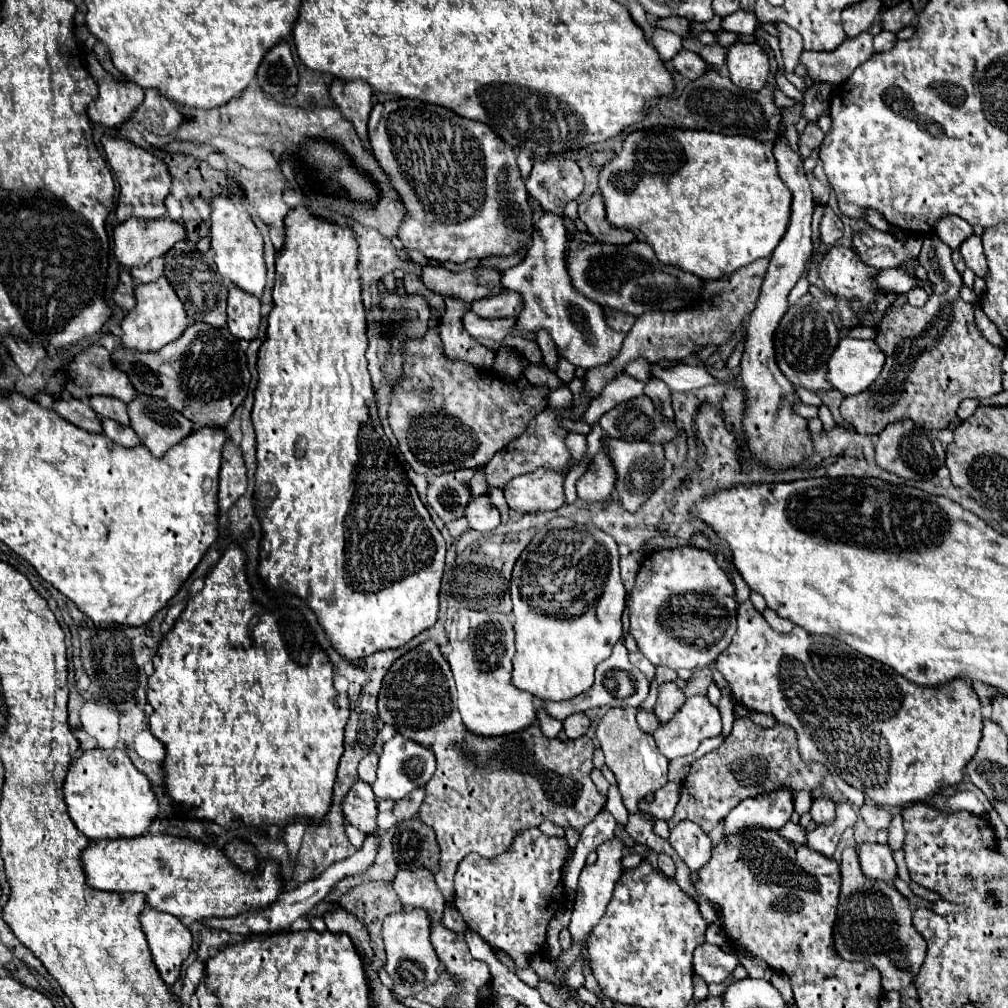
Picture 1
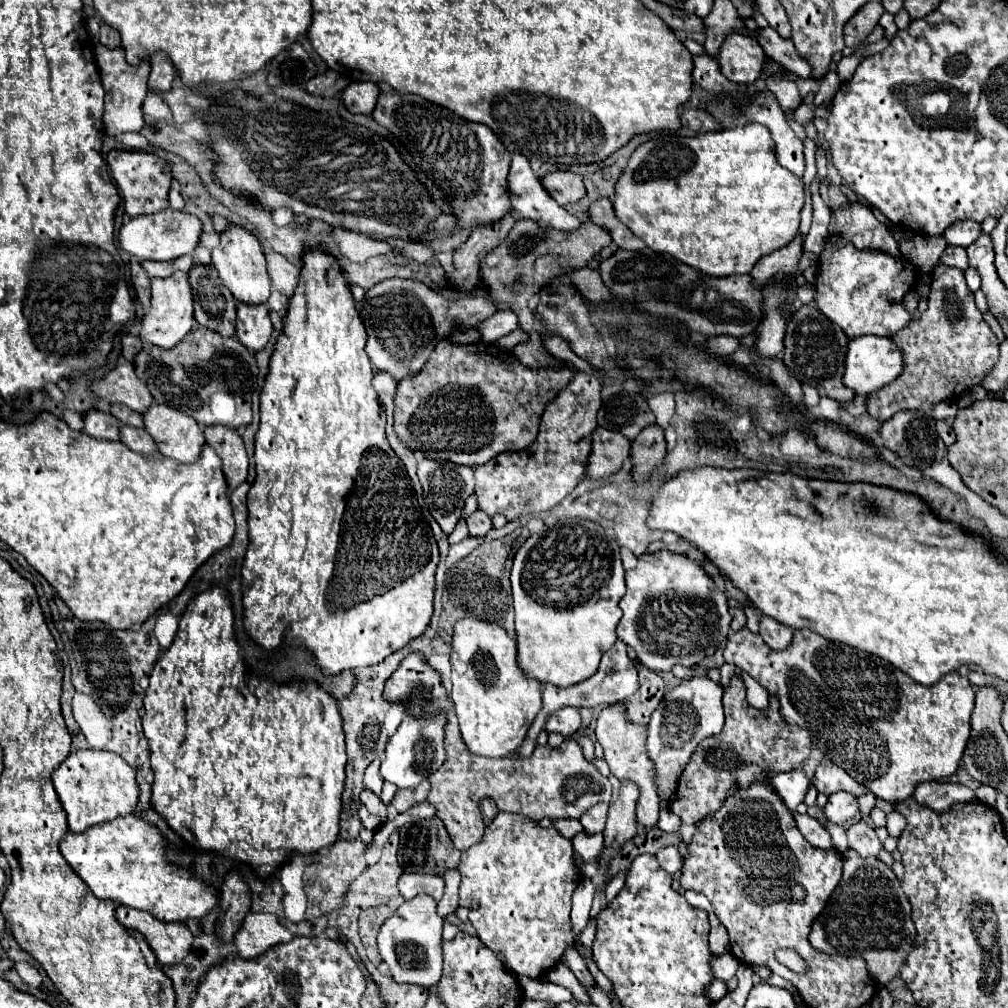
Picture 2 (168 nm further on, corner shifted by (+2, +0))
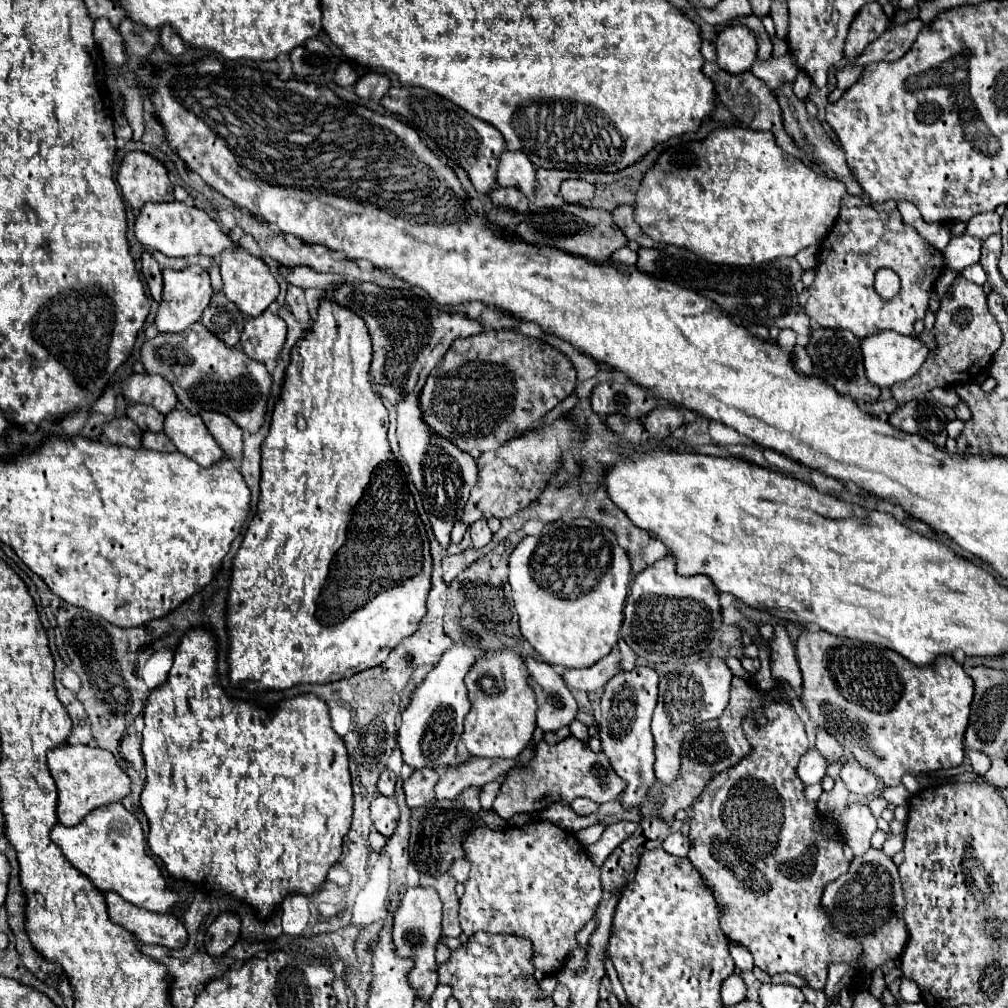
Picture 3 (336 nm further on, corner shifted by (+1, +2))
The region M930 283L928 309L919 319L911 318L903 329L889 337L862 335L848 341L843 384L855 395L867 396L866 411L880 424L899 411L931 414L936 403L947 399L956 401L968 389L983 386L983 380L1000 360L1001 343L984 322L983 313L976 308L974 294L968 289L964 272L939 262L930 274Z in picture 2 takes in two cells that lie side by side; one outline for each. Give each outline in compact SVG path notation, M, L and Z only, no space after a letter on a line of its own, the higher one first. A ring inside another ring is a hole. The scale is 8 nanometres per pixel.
M939 262L930 274L930 295L926 309L919 319L911 318L903 329L889 336L897 344L903 357L903 368L900 376L890 384L885 385L875 393L869 393L866 401L866 411L878 422L888 421L899 411L917 411L931 414L936 403L947 399L957 400L968 389L983 386L983 380L993 371L1000 360L999 345L1001 344L988 324L984 322L983 313L975 305L974 294L966 284L964 272L955 267L949 267Z
M862 335L855 339L849 339L844 368L842 378L844 386L854 391L855 395L868 396L869 393L875 393L900 376L903 357L897 344L894 344L889 337Z

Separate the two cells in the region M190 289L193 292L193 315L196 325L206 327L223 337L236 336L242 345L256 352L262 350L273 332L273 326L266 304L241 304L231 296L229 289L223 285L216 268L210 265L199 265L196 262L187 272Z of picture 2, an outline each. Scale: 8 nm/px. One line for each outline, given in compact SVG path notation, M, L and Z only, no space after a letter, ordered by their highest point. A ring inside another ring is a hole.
M196 262L187 275L193 292L196 325L218 332L223 337L235 336L238 302L223 285L216 268L212 264L199 265Z
M241 304L236 306L235 336L242 345L256 352L262 350L273 332L266 304Z

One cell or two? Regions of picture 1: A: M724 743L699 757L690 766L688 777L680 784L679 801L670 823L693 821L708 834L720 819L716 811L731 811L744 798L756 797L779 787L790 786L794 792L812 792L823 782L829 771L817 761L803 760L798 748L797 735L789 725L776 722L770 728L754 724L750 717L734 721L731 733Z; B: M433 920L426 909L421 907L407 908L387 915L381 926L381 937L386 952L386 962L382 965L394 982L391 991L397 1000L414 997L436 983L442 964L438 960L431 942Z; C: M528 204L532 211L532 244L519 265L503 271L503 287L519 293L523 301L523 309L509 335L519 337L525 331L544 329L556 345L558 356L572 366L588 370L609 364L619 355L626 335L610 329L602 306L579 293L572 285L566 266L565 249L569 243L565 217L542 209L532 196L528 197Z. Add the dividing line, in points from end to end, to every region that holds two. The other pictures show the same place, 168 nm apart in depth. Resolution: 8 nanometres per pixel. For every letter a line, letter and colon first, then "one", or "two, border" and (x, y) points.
A: one
B: one
C: one

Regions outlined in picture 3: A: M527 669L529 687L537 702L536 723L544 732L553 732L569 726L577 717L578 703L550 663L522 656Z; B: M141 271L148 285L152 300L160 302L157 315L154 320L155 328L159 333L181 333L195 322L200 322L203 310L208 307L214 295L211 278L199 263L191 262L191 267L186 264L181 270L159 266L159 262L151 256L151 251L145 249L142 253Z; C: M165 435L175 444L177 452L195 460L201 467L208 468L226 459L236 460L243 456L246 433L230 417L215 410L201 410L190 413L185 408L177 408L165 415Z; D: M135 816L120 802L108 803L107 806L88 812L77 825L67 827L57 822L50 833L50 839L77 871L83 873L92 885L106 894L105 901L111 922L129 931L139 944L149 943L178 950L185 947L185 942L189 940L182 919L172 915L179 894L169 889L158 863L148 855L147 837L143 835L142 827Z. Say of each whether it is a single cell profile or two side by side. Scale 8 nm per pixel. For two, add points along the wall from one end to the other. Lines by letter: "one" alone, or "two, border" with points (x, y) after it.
A: one
B: two, border (162, 269), (163, 286), (160, 302)
C: two, border (198, 414), (208, 432), (228, 458)
D: two, border (106, 894), (113, 891), (132, 905), (157, 913), (171, 912)

